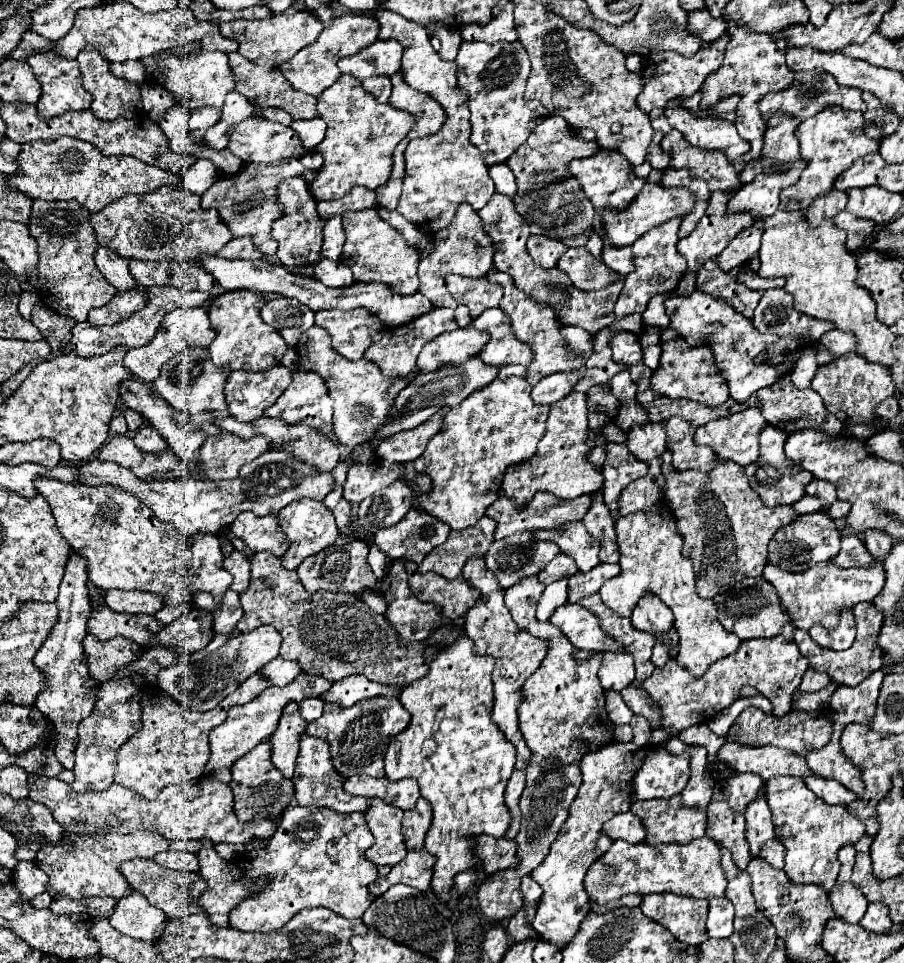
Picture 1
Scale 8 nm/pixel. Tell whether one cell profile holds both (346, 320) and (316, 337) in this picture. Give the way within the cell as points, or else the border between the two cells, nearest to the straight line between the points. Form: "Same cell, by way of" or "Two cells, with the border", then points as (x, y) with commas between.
Two cells, with the border (315, 324), (323, 327), (328, 332), (328, 335), (331, 337), (332, 347), (340, 355), (352, 361), (359, 361), (363, 358)

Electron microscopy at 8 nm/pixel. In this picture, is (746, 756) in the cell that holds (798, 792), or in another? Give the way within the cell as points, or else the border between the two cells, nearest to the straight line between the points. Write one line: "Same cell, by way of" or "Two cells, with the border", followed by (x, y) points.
Two cells, with the border (765, 782), (769, 781), (772, 777), (775, 776), (790, 776), (804, 780)

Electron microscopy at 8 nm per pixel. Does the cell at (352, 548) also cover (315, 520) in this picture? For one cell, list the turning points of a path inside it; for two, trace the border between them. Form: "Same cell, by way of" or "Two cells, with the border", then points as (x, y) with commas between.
Two cells, with the border (296, 570), (300, 563), (310, 557), (310, 555), (318, 554), (320, 551), (333, 546), (339, 534)

